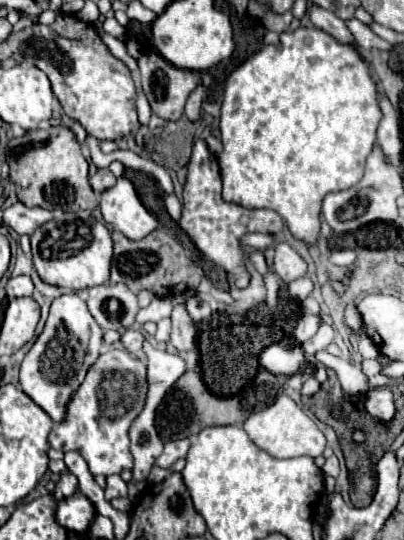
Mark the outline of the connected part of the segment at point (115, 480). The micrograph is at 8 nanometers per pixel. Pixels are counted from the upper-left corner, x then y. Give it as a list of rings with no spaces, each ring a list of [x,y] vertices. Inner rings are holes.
[[[110,475],[106,477],[106,499],[114,499],[114,497],[126,497],[128,491],[126,491],[126,483],[122,481],[120,475]]]

